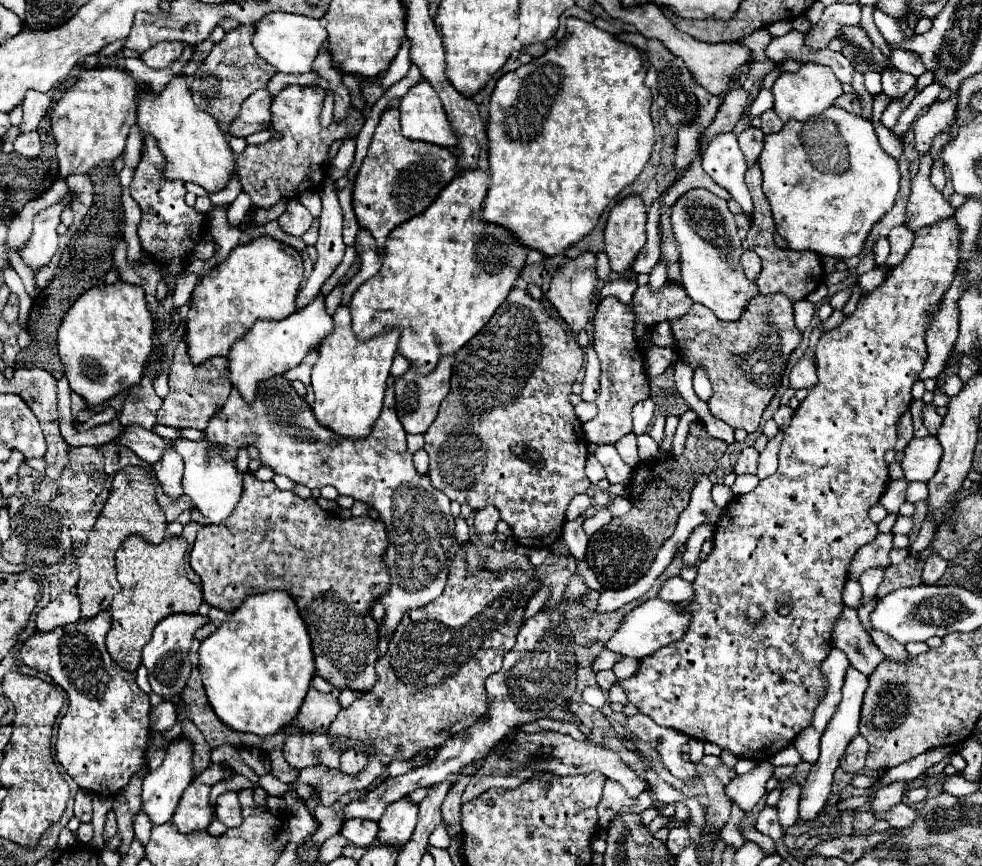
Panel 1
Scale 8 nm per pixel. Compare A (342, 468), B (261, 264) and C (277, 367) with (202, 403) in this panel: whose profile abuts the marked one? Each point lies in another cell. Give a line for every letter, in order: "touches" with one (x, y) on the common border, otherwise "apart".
A: touches (219, 410)
B: touches (199, 363)
C: touches (229, 371)

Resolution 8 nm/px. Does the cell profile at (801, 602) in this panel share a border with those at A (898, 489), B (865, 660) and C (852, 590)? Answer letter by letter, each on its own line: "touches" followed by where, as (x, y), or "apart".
A: touches (884, 491)
B: touches (833, 626)
C: touches (842, 592)

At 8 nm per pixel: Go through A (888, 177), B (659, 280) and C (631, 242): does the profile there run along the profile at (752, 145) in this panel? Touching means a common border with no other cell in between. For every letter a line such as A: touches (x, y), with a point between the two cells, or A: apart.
A: touches (762, 147)
B: apart
C: apart

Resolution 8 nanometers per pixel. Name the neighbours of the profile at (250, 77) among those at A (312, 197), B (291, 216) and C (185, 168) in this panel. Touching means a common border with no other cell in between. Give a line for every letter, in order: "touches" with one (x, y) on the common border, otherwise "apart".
A: apart
B: apart
C: touches (200, 107)

